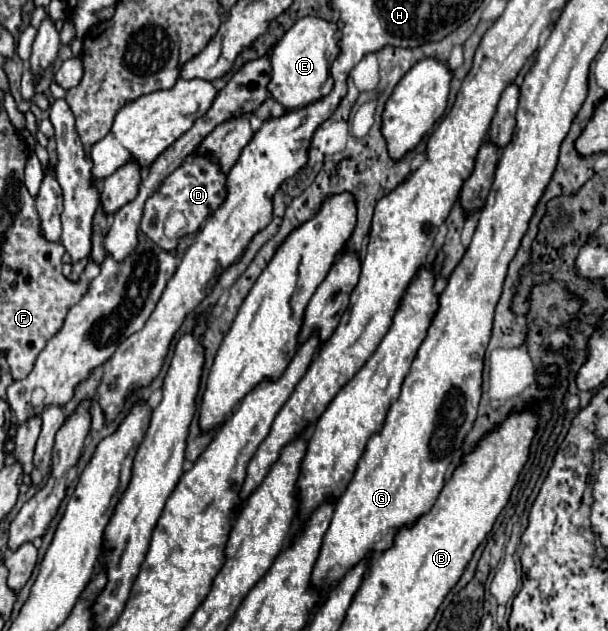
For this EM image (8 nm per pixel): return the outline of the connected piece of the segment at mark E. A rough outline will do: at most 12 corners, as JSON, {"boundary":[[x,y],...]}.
{"boundary":[[299,19],[271,51],[269,93],[289,109],[319,101],[337,23]]}

